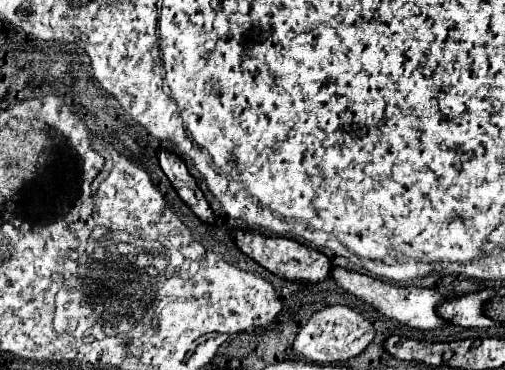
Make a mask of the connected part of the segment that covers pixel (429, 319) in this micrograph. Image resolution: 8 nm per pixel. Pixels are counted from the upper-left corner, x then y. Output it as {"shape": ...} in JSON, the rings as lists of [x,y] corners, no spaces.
{"shape":[[[333,267],[331,269],[331,277],[349,293],[357,295],[359,299],[363,299],[365,303],[373,305],[377,311],[381,311],[383,315],[397,319],[403,325],[409,325],[413,329],[435,329],[445,325],[443,319],[437,317],[435,313],[435,305],[439,305],[445,297],[433,289],[425,289],[425,287],[403,287],[403,285],[391,285],[383,279],[377,279],[373,275],[361,275],[355,271],[347,271],[341,267]]]}

